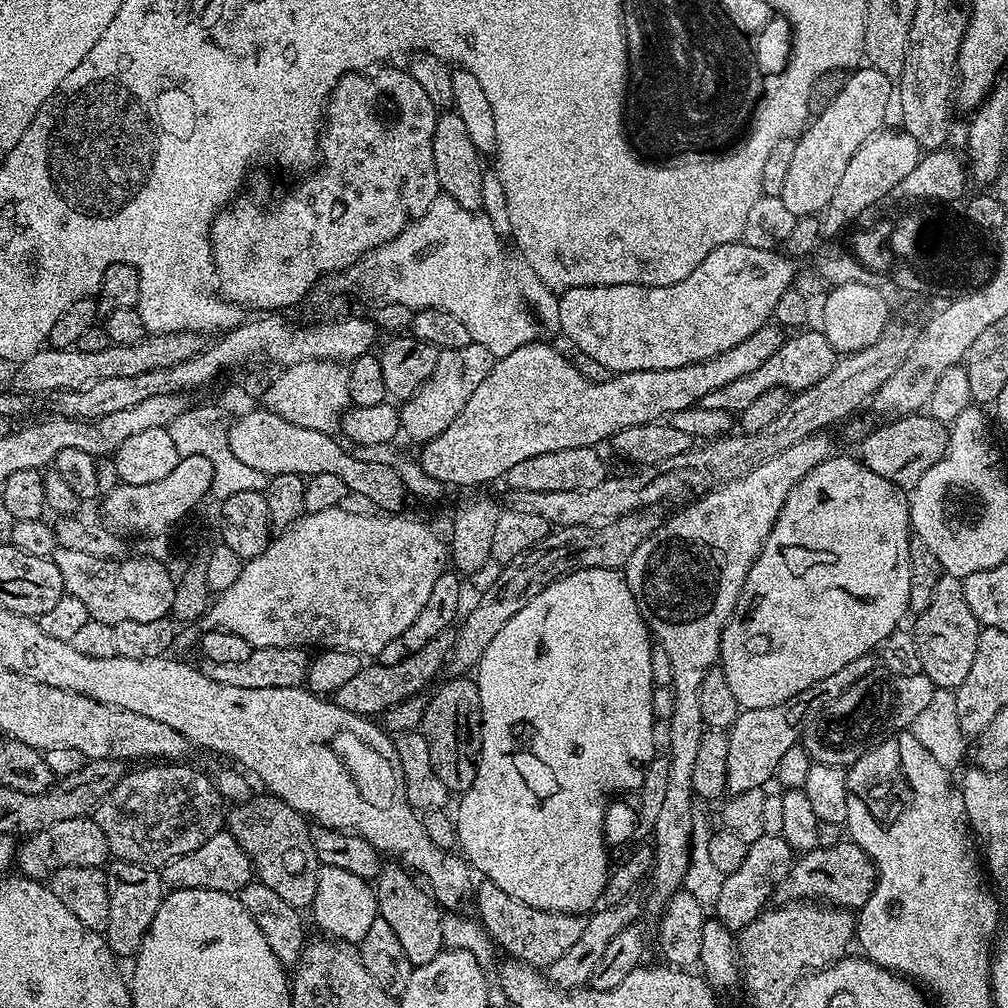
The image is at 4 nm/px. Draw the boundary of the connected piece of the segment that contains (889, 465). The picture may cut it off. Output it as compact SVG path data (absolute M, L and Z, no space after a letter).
M909 414L898 416L884 422L881 428L876 428L867 433L859 441L859 459L870 470L882 478L886 478L901 490L910 490L918 486L918 478L934 466L946 454L948 449L949 425L938 422L933 416L927 414Z

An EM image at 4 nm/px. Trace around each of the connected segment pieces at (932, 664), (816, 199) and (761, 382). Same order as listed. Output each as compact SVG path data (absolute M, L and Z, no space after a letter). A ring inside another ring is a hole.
M941 575L938 586L934 586L934 598L930 606L915 617L916 625L910 628L918 642L918 654L922 654L924 675L929 676L937 689L953 689L966 682L970 666L974 666L974 654L978 654L978 638L982 625L974 618L974 610L962 594L963 579L959 576Z
M871 66L857 67L851 73L852 77L840 88L840 93L821 110L815 113L814 119L800 133L794 146L794 159L790 165L786 186L782 186L782 202L786 202L790 214L797 218L802 216L816 216L823 213L829 202L834 198L838 186L842 182L842 174L846 174L846 166L850 166L850 158L854 158L854 150L866 142L874 133L885 127L884 115L888 112L888 103L894 100L894 84L886 75Z
M800 330L795 334L789 335L754 374L746 374L736 381L730 382L730 386L722 386L722 390L714 390L702 398L699 407L709 408L710 410L726 410L733 414L741 414L749 406L750 402L755 402L757 397L761 397L766 391L775 387L784 387L792 394L806 390L814 386L814 382L822 382L826 374L834 370L838 359L836 349L830 346L830 342L824 337L823 331L808 332L809 330Z

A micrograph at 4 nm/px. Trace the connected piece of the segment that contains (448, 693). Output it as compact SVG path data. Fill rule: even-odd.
M467 675L445 681L440 689L437 687L431 693L433 696L427 697L428 705L419 731L426 738L426 746L430 746L430 762L434 762L438 778L442 778L449 793L463 794L474 782L480 761L480 691L475 679Z

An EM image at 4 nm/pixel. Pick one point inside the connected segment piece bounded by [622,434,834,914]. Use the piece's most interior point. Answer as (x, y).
(686, 578)

